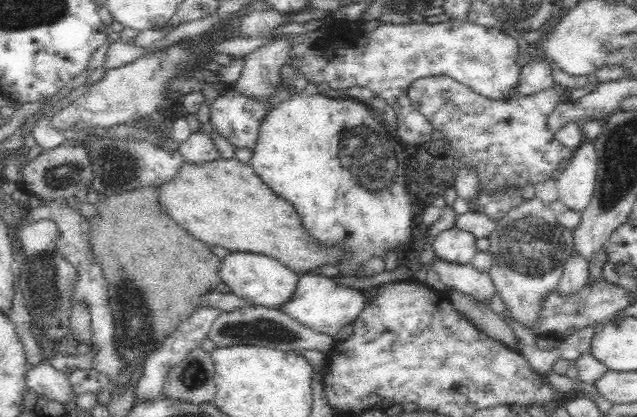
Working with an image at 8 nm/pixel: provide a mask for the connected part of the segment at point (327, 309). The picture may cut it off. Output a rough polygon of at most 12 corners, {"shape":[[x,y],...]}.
{"shape":[[299,276],[275,309],[335,337],[366,305],[363,291]]}

